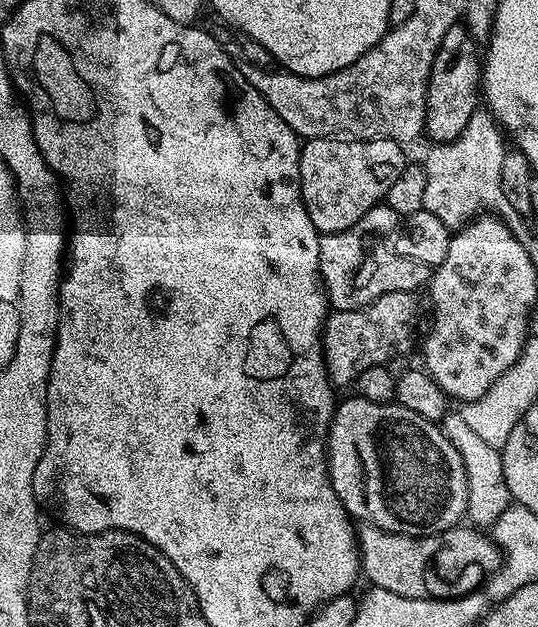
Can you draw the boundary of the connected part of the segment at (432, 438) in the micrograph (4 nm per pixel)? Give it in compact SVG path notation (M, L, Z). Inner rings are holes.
M350 396L346 402L338 401L329 426L327 457L335 496L339 496L350 518L358 523L396 534L426 538L454 529L460 523L457 521L466 517L468 474L460 453L438 423L423 420L423 416L415 416L415 412L407 408L393 402L371 404L371 400L356 396Z

